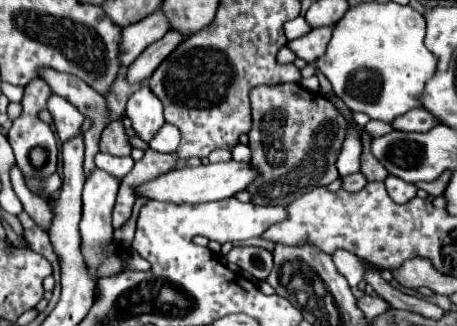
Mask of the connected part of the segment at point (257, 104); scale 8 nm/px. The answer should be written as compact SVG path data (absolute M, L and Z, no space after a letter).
M299 83L253 87L249 97L253 111L253 127L249 131L249 147L253 151L251 161L261 171L261 177L255 183L251 183L247 189L253 195L253 203L289 205L293 199L305 195L305 191L313 191L313 187L329 185L339 177L335 169L335 161L341 151L341 143L345 139L347 121L327 97L323 97L321 93L311 93Z

